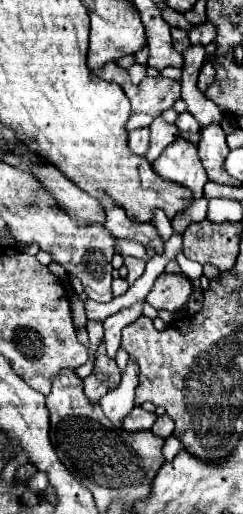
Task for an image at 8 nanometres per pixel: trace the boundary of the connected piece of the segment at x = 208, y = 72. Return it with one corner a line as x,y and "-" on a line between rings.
206,61
200,69
200,77
198,77
198,89
202,95
206,95
206,89
208,85
212,85
216,81
216,69
214,69
214,63
212,61

